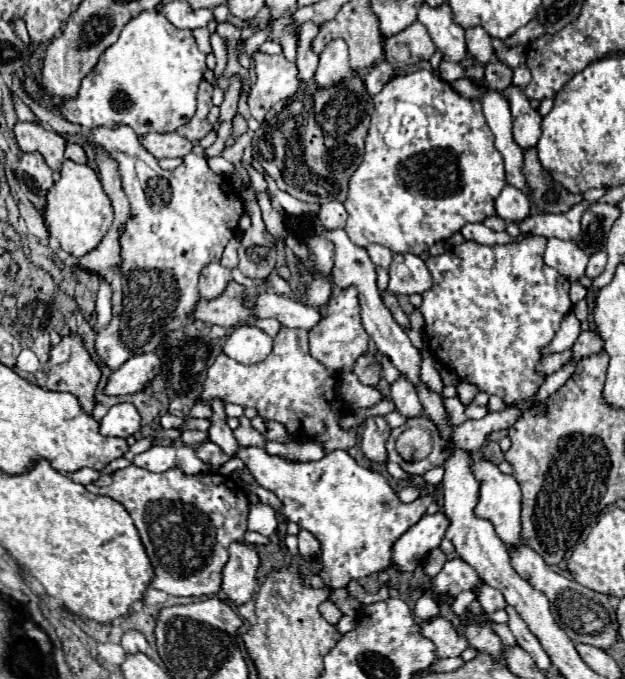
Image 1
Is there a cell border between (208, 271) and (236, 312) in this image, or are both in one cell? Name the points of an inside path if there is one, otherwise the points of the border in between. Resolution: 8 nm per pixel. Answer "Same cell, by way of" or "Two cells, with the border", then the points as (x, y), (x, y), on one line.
Two cells, with the border (201, 299), (211, 300), (212, 298), (216, 298), (216, 296), (220, 296), (220, 294), (222, 294), (225, 291), (227, 285), (233, 280)

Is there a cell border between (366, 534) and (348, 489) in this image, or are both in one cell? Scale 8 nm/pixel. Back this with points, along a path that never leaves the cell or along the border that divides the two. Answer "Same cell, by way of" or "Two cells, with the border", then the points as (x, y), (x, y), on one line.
Same cell, by way of (362, 524)

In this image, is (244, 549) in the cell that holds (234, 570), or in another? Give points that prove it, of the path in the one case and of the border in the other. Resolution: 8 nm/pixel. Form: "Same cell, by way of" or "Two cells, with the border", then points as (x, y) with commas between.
Same cell, by way of (233, 556)

